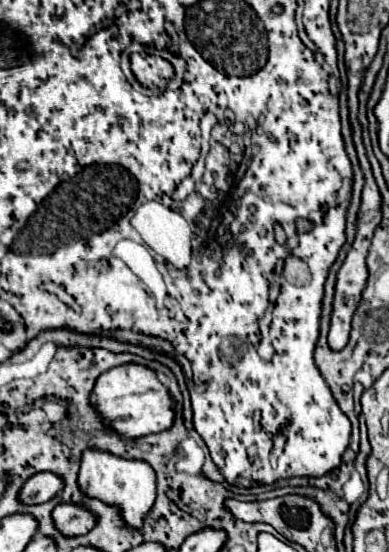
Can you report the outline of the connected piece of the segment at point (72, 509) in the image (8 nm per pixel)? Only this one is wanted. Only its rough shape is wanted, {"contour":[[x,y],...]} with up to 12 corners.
{"contour":[[60,502],[54,524],[66,536],[94,528],[96,514],[82,504]]}

